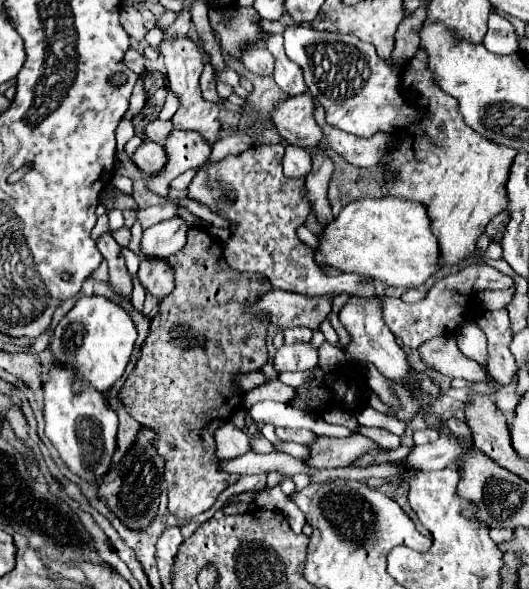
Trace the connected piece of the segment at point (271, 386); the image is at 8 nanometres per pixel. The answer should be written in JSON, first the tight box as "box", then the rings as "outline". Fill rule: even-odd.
{"box":[244,380,296,406],"outline":[[[274,380],[274,382],[268,382],[264,386],[258,386],[254,390],[250,390],[246,396],[244,396],[244,404],[252,406],[260,400],[278,400],[278,402],[290,402],[294,398],[296,390],[282,384],[280,380]]]}

